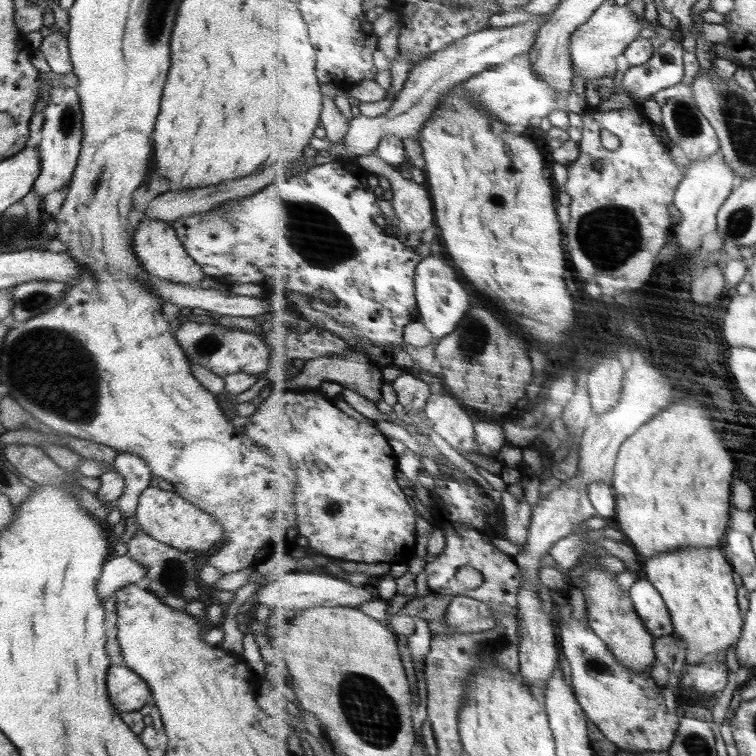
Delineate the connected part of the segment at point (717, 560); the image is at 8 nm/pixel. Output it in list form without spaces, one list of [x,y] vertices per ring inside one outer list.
[[[689,546],[664,552],[644,561],[645,577],[655,583],[663,597],[667,599],[675,624],[675,632],[687,644],[686,662],[700,665],[720,652],[730,652],[732,646],[739,644],[747,619],[742,616],[742,608],[738,602],[738,584],[734,580],[734,571],[733,563],[728,561],[718,546],[712,548]]]

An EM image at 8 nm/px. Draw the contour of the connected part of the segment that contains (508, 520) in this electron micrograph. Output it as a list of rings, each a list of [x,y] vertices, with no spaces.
[[[507,485],[503,492],[501,510],[509,540],[514,544],[526,545],[529,541],[535,508],[530,506],[530,502],[524,496],[522,499],[516,498],[510,485]]]

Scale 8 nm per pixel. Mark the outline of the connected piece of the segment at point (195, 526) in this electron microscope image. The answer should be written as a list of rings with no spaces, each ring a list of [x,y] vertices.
[[[164,484],[158,487],[150,485],[140,494],[135,516],[141,530],[154,540],[193,557],[200,552],[208,554],[214,546],[218,546],[225,539],[222,525],[211,514],[200,510],[198,506],[194,506]]]

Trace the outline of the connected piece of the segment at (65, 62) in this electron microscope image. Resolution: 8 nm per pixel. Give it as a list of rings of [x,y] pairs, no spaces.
[[[54,30],[45,36],[39,46],[53,73],[68,74],[73,72],[73,64],[69,54],[68,39],[64,33]]]

